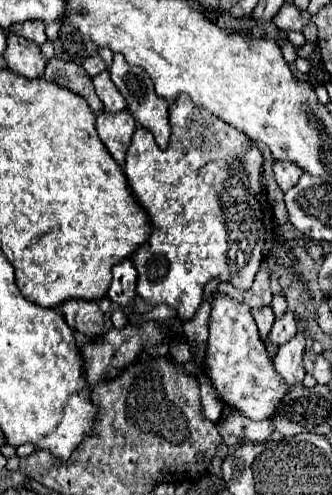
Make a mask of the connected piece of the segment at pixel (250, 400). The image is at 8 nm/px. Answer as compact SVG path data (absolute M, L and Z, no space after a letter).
M222 292L214 296L210 312L210 334L206 340L204 374L214 384L216 392L220 394L220 400L236 408L242 416L250 420L272 418L272 412L276 412L280 400L284 400L288 392L288 386L272 368L266 346L258 336L250 308Z

